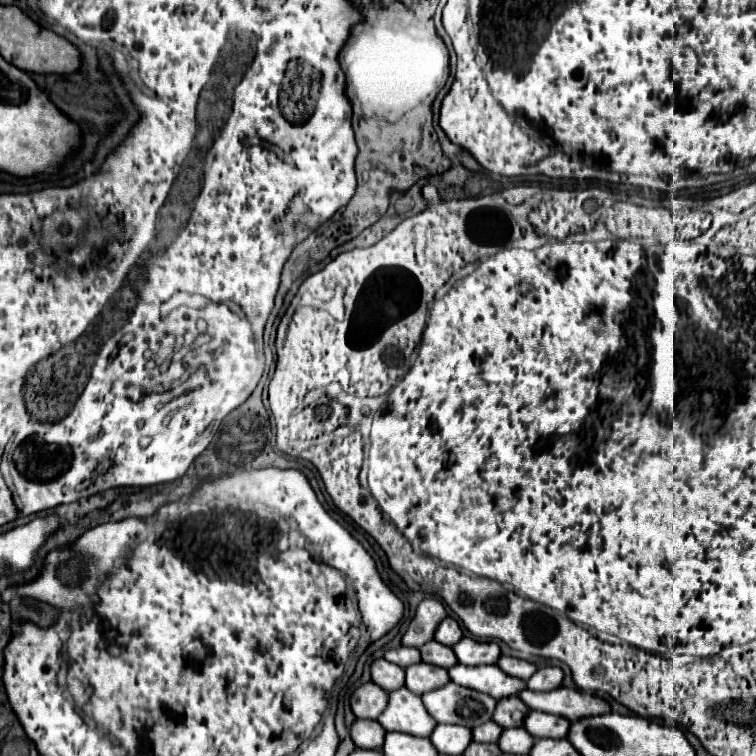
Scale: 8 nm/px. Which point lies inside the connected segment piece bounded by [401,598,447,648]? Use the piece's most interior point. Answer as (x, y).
(430, 612)

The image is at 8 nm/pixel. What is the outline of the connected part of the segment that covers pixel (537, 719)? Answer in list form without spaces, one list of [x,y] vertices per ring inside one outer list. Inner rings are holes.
[[[531,710],[523,720],[525,730],[533,738],[565,738],[569,724],[571,722],[567,718],[545,714],[545,712],[535,712],[535,710]]]

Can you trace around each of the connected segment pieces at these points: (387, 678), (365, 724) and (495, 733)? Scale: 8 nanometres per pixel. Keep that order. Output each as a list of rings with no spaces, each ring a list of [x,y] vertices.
[[[377,658],[371,664],[371,680],[385,692],[391,692],[405,684],[405,670],[397,664],[387,662],[385,658]]]
[[[359,718],[349,726],[349,734],[357,748],[381,748],[385,738],[385,730],[379,726],[379,722]]]
[[[487,722],[487,724],[479,724],[479,728],[473,728],[473,740],[475,742],[497,742],[501,736],[501,726],[495,722]]]

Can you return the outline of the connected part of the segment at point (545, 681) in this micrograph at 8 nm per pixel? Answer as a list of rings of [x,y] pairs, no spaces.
[[[539,668],[529,680],[527,680],[527,688],[535,690],[535,692],[549,692],[561,686],[563,680],[563,672],[561,668]]]

